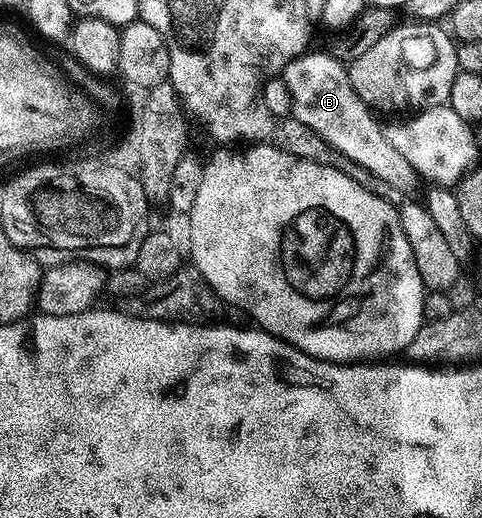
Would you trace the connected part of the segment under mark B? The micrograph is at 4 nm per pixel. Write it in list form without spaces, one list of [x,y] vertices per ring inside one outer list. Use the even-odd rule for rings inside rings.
[[[333,54],[330,55],[297,55],[281,68],[280,78],[291,95],[289,114],[314,130],[332,150],[368,169],[380,180],[409,192],[410,178],[415,178],[416,172],[390,144],[390,135],[382,132],[381,125],[374,120],[375,112],[357,95],[347,68]]]

